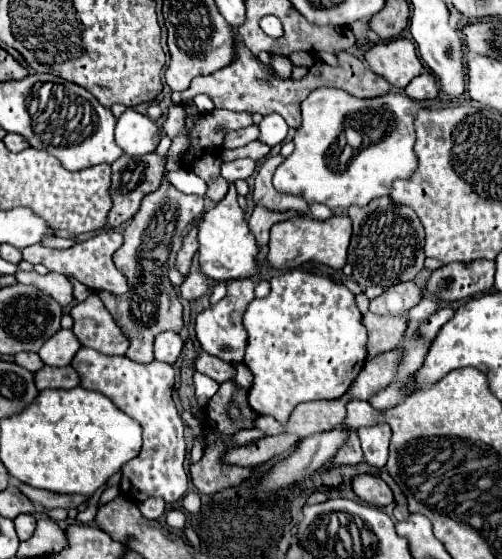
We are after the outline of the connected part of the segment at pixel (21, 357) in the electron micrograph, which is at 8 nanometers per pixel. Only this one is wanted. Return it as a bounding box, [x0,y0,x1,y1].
[16,353,44,373]

